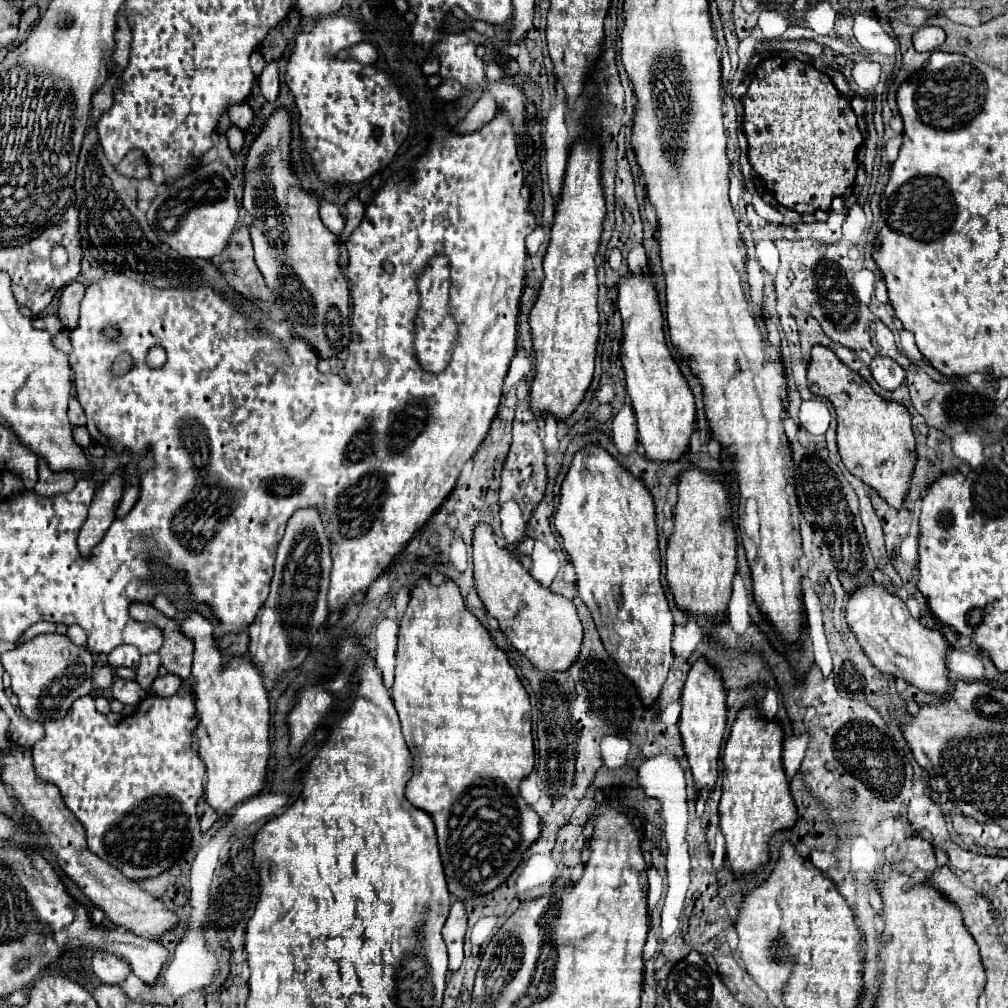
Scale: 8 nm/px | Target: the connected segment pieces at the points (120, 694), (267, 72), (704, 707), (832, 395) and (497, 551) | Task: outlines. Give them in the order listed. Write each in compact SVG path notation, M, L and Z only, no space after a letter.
M116 679L112 683L112 695L124 705L138 705L146 697L142 687L138 687L138 683L130 679Z
M270 61L260 75L260 91L266 97L266 101L270 101L270 103L276 101L278 91L280 91L280 83L278 83L278 67L274 61Z
M698 659L684 683L682 689L682 715L680 715L680 735L682 735L682 747L684 755L690 763L690 771L694 777L696 791L712 791L718 779L718 757L722 749L722 739L726 731L726 691L722 687L720 673L710 667L704 659Z
M814 345L810 353L808 389L814 395L824 395L836 409L836 443L844 467L870 485L886 503L900 509L908 495L908 483L916 463L914 433L906 407L896 401L884 401L856 371L850 371L822 345Z
M480 523L474 529L474 581L486 611L498 621L512 647L540 671L566 671L582 651L584 629L576 607L566 597L536 583L514 555L498 547L492 529Z

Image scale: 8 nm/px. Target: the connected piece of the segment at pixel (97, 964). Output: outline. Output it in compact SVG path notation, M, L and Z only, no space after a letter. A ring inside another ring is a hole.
M96 951L92 957L92 971L102 983L118 985L130 975L130 965L114 953Z

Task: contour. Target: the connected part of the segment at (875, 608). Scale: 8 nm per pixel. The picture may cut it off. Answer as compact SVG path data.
M862 583L854 589L844 609L846 621L854 637L858 639L862 651L868 655L872 665L888 675L902 675L906 683L916 685L918 689L932 695L946 695L950 681L946 677L946 651L948 641L940 631L922 627L906 607L906 603L888 591L882 583Z

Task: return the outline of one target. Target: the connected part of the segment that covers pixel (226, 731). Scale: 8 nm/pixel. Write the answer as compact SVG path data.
M186 613L186 619L180 623L186 637L194 641L194 665L192 675L196 677L196 711L198 711L198 727L194 737L198 739L200 757L206 765L208 781L206 781L206 801L218 815L230 815L230 811L242 803L258 795L266 785L266 771L270 759L270 703L268 693L262 685L262 677L256 667L248 661L248 657L234 657L222 667L222 653L216 651L216 641L212 637L212 623L202 615Z

